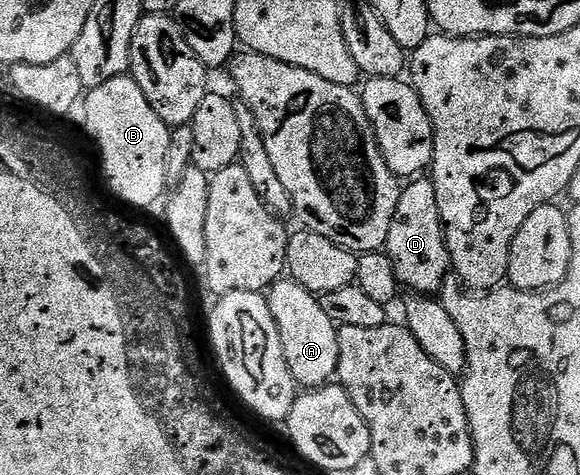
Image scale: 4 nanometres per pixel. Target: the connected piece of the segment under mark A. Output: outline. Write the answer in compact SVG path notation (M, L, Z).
M290 276L281 277L279 282L272 283L266 291L266 297L294 381L304 388L331 383L336 378L338 364L338 326L330 316L326 316L319 297L302 288L302 284Z

